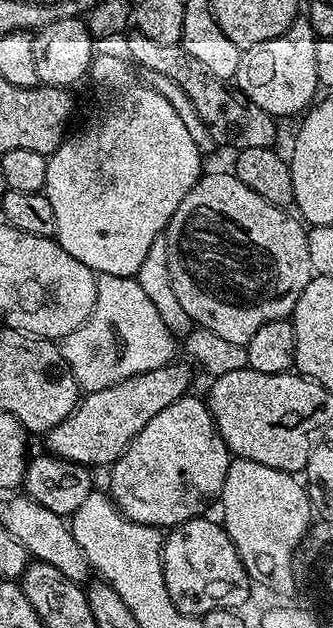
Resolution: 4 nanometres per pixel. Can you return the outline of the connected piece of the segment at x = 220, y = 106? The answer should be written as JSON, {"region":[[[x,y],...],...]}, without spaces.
{"region":[[[136,32],[130,33],[125,40],[130,54],[128,57],[138,67],[141,65],[143,69],[174,82],[185,93],[186,100],[197,109],[198,120],[219,145],[230,146],[230,151],[236,152],[243,148],[267,148],[276,143],[278,119],[263,112],[263,108],[249,101],[240,90],[231,88],[228,81],[211,76],[211,72],[207,72],[207,68],[203,68],[203,64],[199,64],[199,60],[195,60],[191,52],[187,52],[179,44],[168,46],[158,44],[156,40],[147,40],[147,36]]]}

